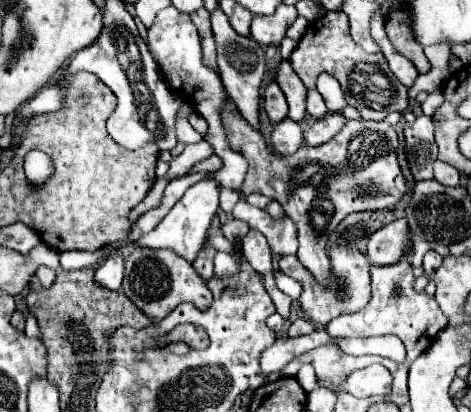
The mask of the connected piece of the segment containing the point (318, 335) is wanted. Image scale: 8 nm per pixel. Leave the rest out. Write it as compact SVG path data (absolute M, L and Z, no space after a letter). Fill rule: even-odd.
M318 327L316 331L302 335L302 337L278 337L276 343L262 353L260 369L264 375L276 373L286 363L290 363L294 357L308 353L308 351L312 351L312 349L328 343L328 341L330 341L330 337L322 327Z

